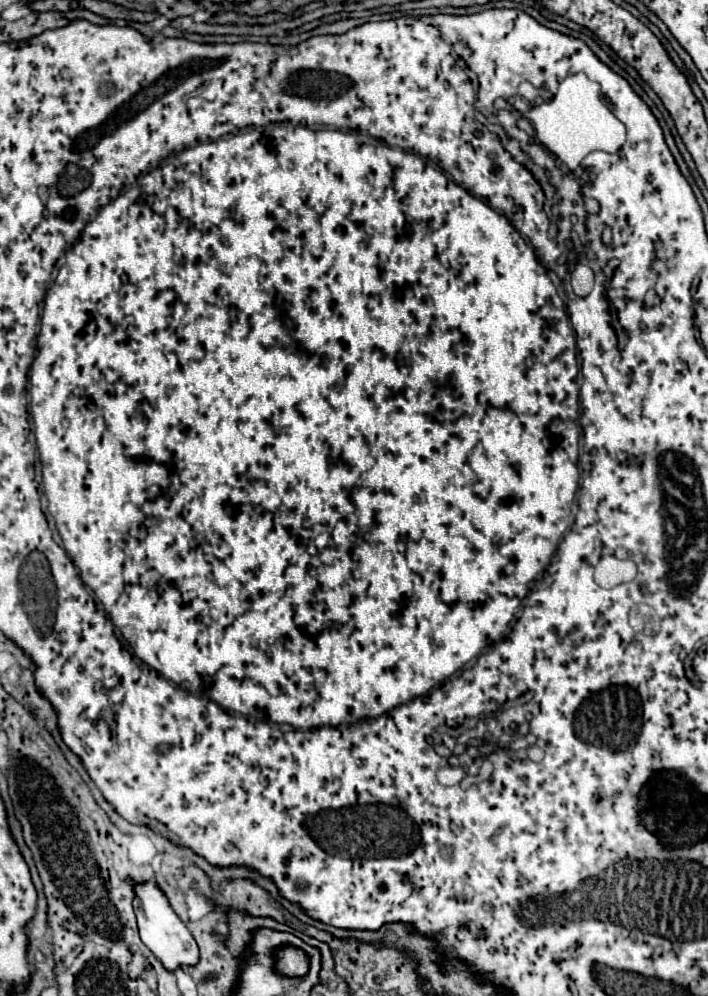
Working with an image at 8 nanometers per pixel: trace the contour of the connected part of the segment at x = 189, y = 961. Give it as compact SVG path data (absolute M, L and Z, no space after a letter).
M154 880L146 882L134 882L134 912L138 920L138 930L142 942L158 956L158 960L166 966L166 970L174 972L180 966L192 966L198 962L198 946L186 928L186 924L178 918L178 914L172 910L170 900L166 894L158 888Z

